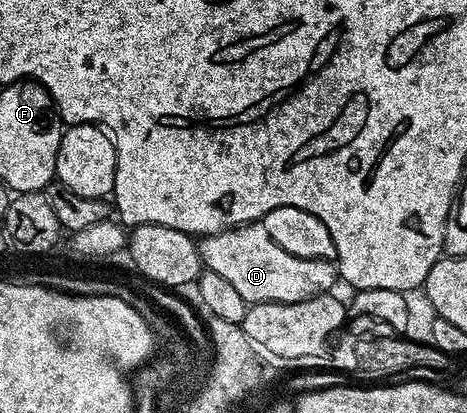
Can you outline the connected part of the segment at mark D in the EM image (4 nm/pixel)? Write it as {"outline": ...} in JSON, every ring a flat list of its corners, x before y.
{"outline":[[262,223,237,225,220,233,208,233,198,238,197,246,200,262,217,271,221,279,237,290,241,299,252,305,266,301,304,301,317,293,334,290,337,285,337,269,330,260,299,258,290,254,269,237]]}

